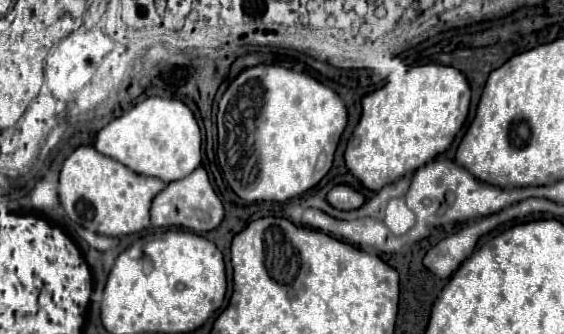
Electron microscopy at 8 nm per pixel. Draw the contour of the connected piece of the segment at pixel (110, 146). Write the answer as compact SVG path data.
M151 96L143 102L145 106L135 104L121 118L109 122L97 134L95 148L101 154L125 164L131 172L159 178L165 184L189 176L189 172L201 164L201 132L193 112L181 100L171 100L177 102L173 106L169 106L169 100L159 96Z

